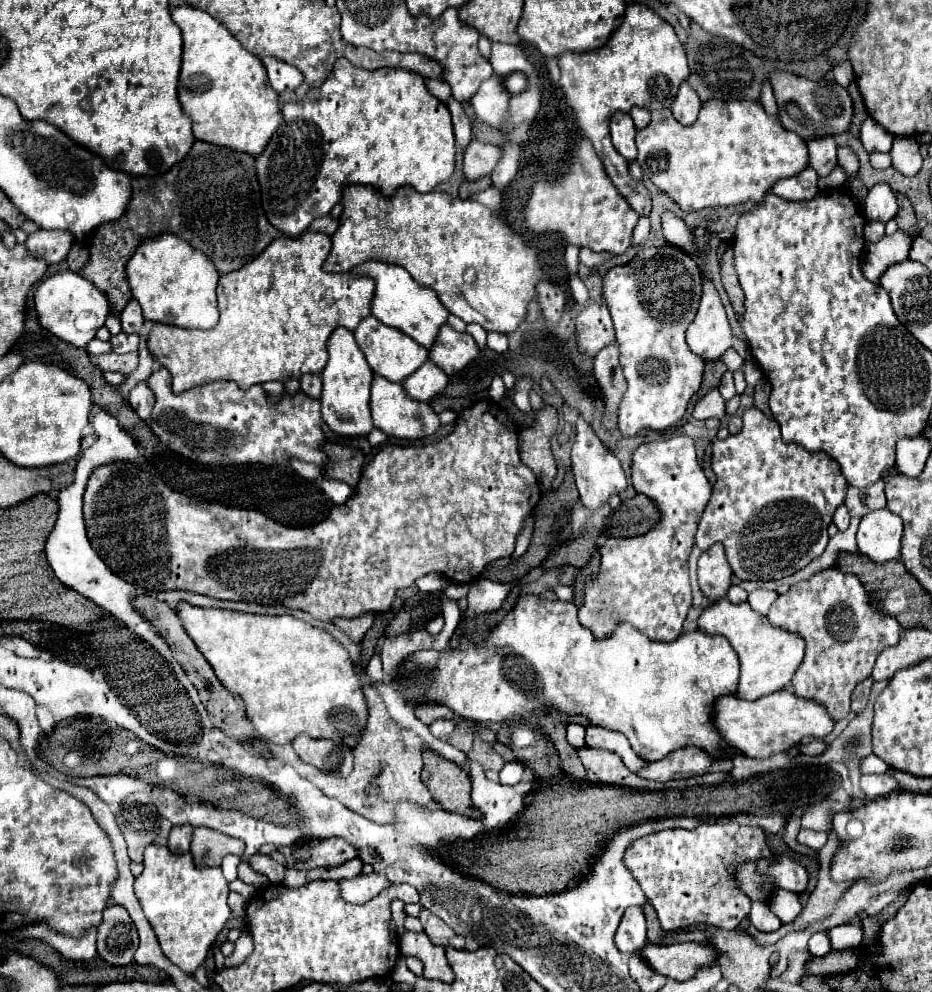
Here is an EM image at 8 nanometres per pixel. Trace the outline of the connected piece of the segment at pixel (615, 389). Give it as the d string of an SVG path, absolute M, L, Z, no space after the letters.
M615 341L603 347L595 355L595 369L593 369L605 397L605 429L613 429L617 425L617 409L623 399L623 393L627 391L627 381L623 377L623 369L619 365L619 349L615 347Z

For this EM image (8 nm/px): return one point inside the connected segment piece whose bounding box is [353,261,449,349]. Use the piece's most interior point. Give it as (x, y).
(400, 302)

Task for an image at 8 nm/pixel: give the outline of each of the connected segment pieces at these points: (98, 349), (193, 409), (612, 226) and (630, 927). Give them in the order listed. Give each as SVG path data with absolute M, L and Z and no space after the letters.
M93 339L93 341L89 343L87 351L89 351L91 355L105 355L105 353L111 353L111 351L113 351L113 347L111 347L111 343L109 343L109 341Z
M165 367L155 371L147 379L149 389L155 393L155 407L149 419L151 431L159 437L161 443L165 443L175 453L189 457L193 461L205 463L205 465L243 465L243 463L265 463L265 465L283 465L287 467L289 455L299 457L303 461L311 461L317 465L323 465L325 453L321 445L325 443L323 431L321 431L321 411L319 411L319 399L311 399L305 393L297 393L295 397L283 395L279 403L269 403L265 391L261 385L253 385L251 389L243 391L237 387L237 383L231 381L211 381L203 383L199 387L187 389L179 395L171 391L171 375Z
M581 135L577 149L573 151L569 171L557 181L543 179L533 187L525 213L527 225L535 233L557 231L563 233L571 245L587 247L595 253L607 251L611 255L621 255L631 245L633 229L639 219L639 215L619 195L607 177L601 157L595 153L591 141L585 135Z
M629 907L615 933L615 945L621 953L637 953L647 945L645 915L641 907Z

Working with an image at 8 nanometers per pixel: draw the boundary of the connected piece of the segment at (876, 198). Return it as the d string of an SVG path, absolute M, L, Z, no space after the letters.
M885 183L875 185L865 199L863 211L865 211L867 219L881 221L881 223L891 221L897 213L897 199L895 199L895 193L891 191L891 187Z

